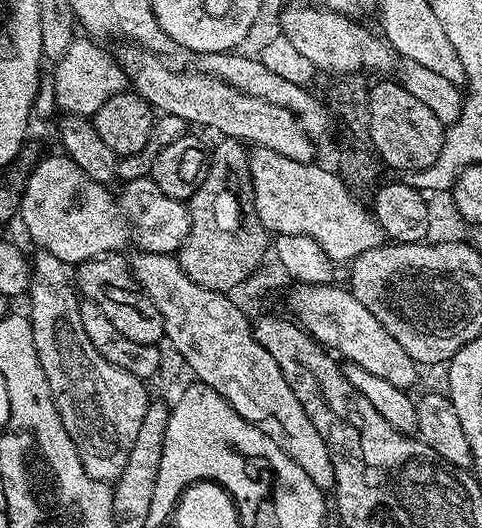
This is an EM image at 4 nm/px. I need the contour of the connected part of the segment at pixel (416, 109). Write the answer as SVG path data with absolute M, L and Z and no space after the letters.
M383 78L380 84L372 83L367 89L369 98L369 130L366 135L371 139L370 147L384 165L396 168L399 172L414 174L433 166L437 154L441 154L445 126L432 114L429 106L413 98L402 83L395 84L391 78Z

